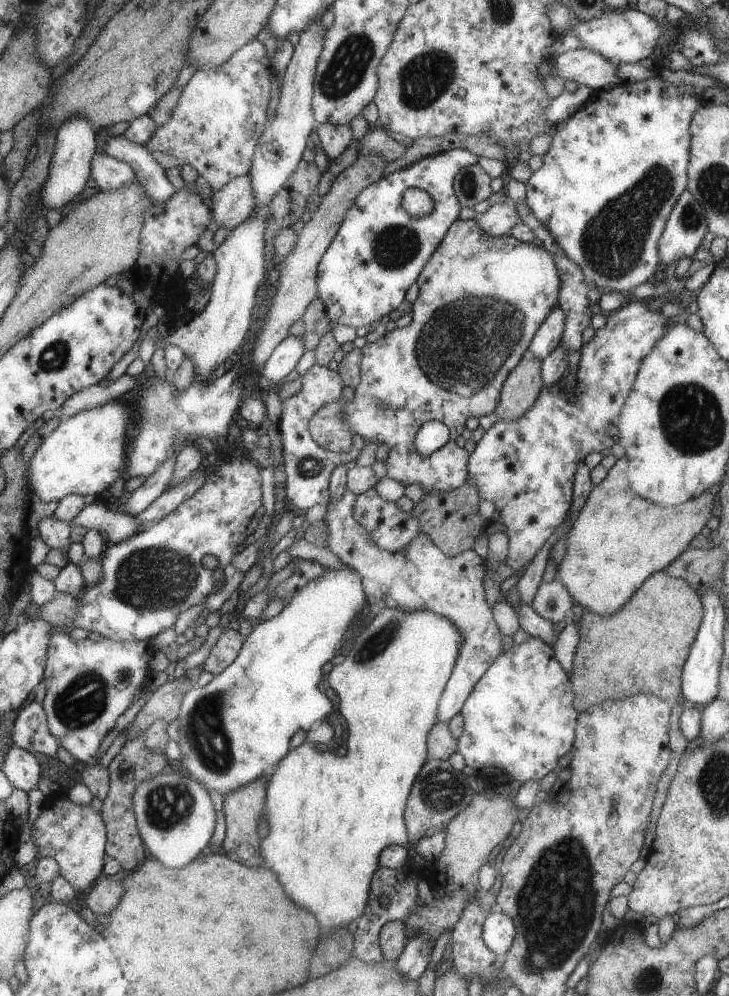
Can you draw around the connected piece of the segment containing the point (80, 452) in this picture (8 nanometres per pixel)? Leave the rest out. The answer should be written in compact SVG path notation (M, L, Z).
M127 396L83 410L62 423L47 436L28 467L28 484L43 502L60 501L69 494L99 496L123 475L123 432L129 422L123 401Z

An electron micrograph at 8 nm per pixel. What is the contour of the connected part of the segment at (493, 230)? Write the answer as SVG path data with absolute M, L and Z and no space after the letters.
M510 200L496 203L475 217L479 228L492 237L505 236L519 222L519 216Z

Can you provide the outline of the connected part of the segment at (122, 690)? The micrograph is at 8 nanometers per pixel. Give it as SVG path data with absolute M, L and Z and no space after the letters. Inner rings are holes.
M55 632L54 638L51 638L48 657L44 676L46 695L43 703L48 716L49 728L60 746L67 748L78 760L88 765L96 765L101 757L98 755L101 742L117 726L123 712L135 702L135 692L145 688L143 684L145 684L150 667L147 666L150 664L147 641L114 641L107 637L99 642L88 638L72 641L69 634Z

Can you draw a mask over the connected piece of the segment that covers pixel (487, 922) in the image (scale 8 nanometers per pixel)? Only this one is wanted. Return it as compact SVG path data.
M493 908L483 921L481 938L493 954L502 957L513 944L514 921Z

